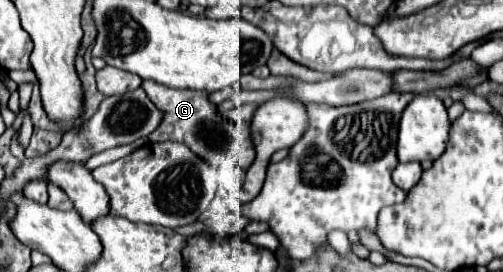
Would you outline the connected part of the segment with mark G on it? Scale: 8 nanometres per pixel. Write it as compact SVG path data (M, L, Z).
M144 80L142 88L148 94L148 98L164 112L164 120L158 126L158 130L154 130L148 136L150 142L164 142L164 140L184 142L190 150L194 150L194 154L202 156L212 166L236 166L238 164L246 170L250 168L252 160L256 158L256 152L250 140L248 124L230 126L230 122L222 122L222 118L214 114L214 106L210 106L206 92L166 88L154 80Z

